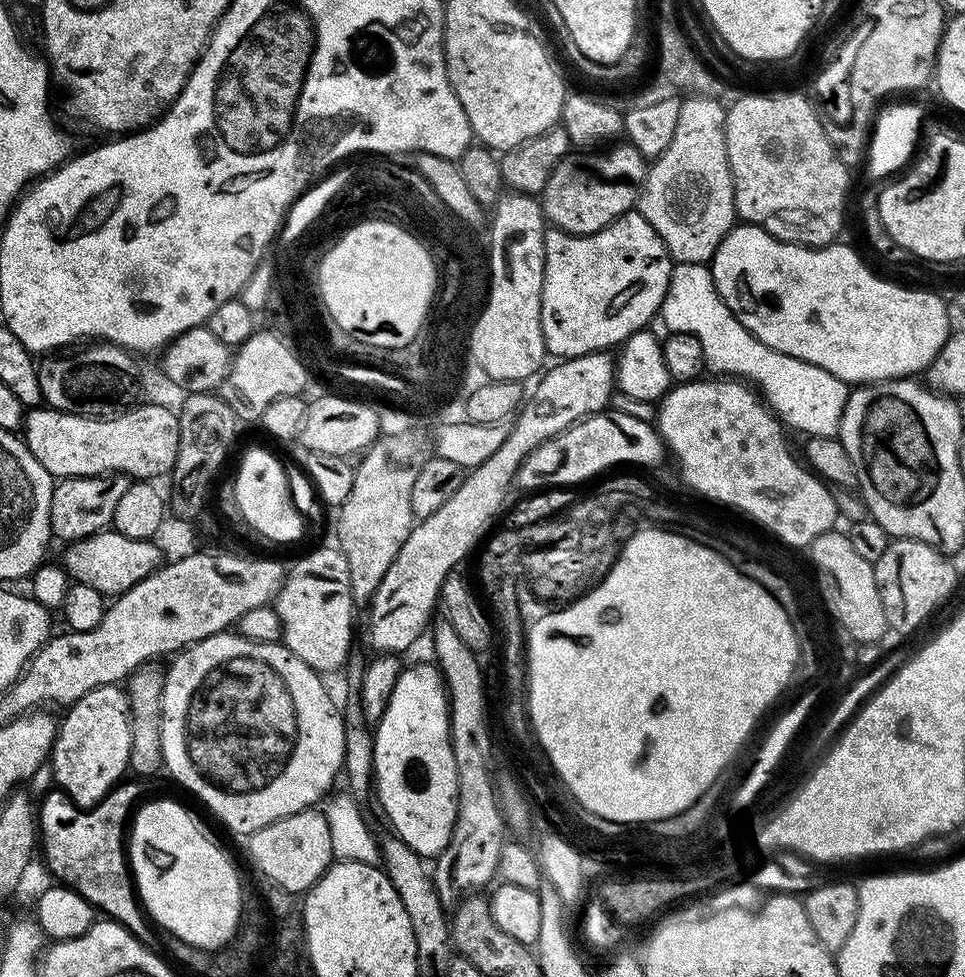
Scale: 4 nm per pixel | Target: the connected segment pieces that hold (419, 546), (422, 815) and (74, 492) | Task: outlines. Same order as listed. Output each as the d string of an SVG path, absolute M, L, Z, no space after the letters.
M607 351L570 356L553 364L556 365L550 370L548 368L535 381L536 389L533 392L531 389L530 395L523 401L514 420L516 425L508 428L508 437L502 446L498 446L486 462L471 469L465 475L462 486L454 490L454 498L450 498L450 502L446 502L446 506L441 506L436 513L430 514L430 518L419 521L398 550L397 557L366 608L368 640L372 643L373 653L404 654L424 631L429 631L432 611L437 611L440 591L446 578L453 575L455 568L452 567L476 543L479 545L485 539L486 533L493 527L492 519L496 515L497 519L505 507L508 487L513 487L516 471L525 458L542 442L609 407L616 388L616 362Z
M435 663L416 664L413 668L405 667L400 673L398 682L394 686L394 694L390 694L390 702L382 714L380 723L375 725L373 740L373 777L374 796L380 799L388 820L392 823L391 830L406 846L410 847L423 858L436 858L450 842L451 832L454 830L456 814L456 796L458 794L458 772L455 770L454 750L451 744L451 726L449 724L449 697L445 687L444 677Z
M123 474L107 476L73 476L59 481L52 489L52 505L50 506L50 522L52 535L58 541L71 542L84 540L95 532L105 531L114 518L114 509L122 494L126 494L129 477Z

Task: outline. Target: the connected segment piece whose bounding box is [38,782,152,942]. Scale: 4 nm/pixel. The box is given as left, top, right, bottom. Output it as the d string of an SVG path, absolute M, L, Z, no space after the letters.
M126 783L116 784L99 804L87 810L80 808L64 791L49 792L38 804L38 840L42 845L42 852L44 848L44 860L48 863L49 870L60 879L57 881L63 887L72 888L78 894L82 894L82 898L89 900L93 908L99 910L105 917L121 924L135 940L148 942L152 932L144 925L146 916L138 903L137 893L134 891L134 880L130 875L130 861L126 855L126 829L129 827L134 809L149 793L147 794L148 788L144 785L147 783Z

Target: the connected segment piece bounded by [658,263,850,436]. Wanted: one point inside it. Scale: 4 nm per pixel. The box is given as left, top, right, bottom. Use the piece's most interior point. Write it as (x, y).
(803, 396)

